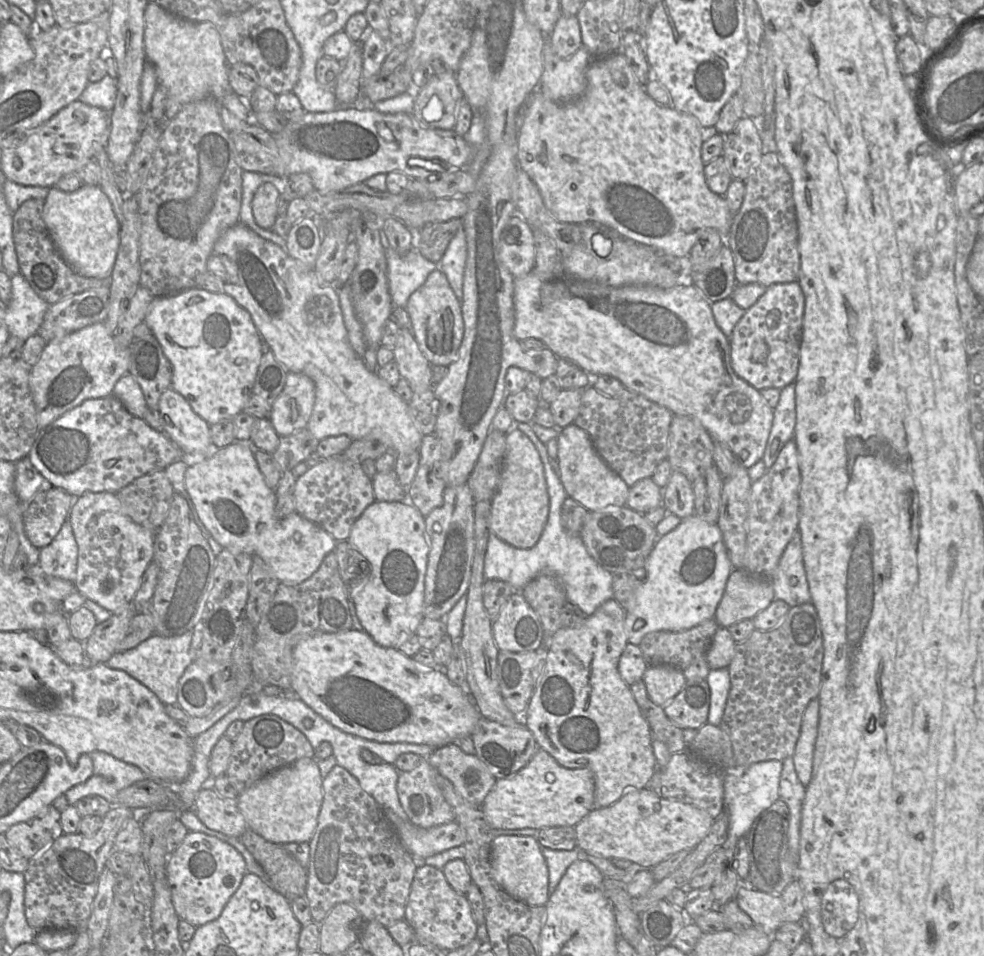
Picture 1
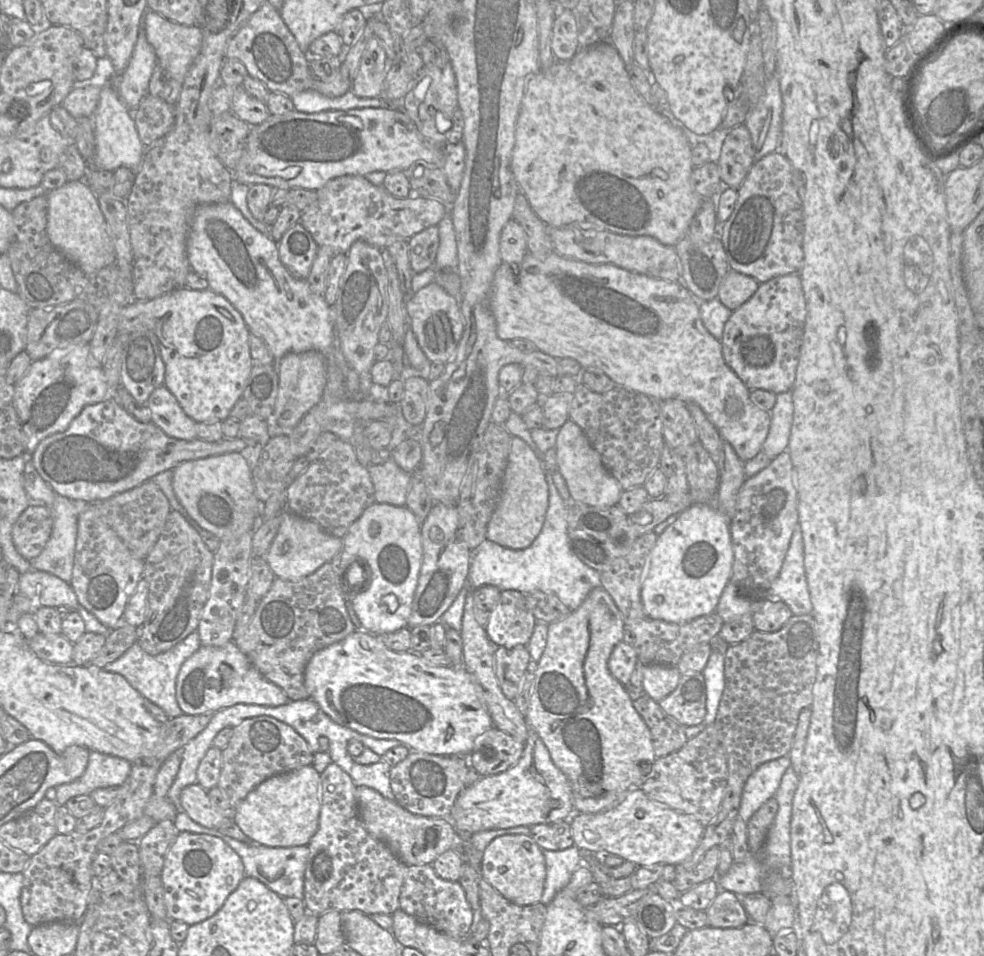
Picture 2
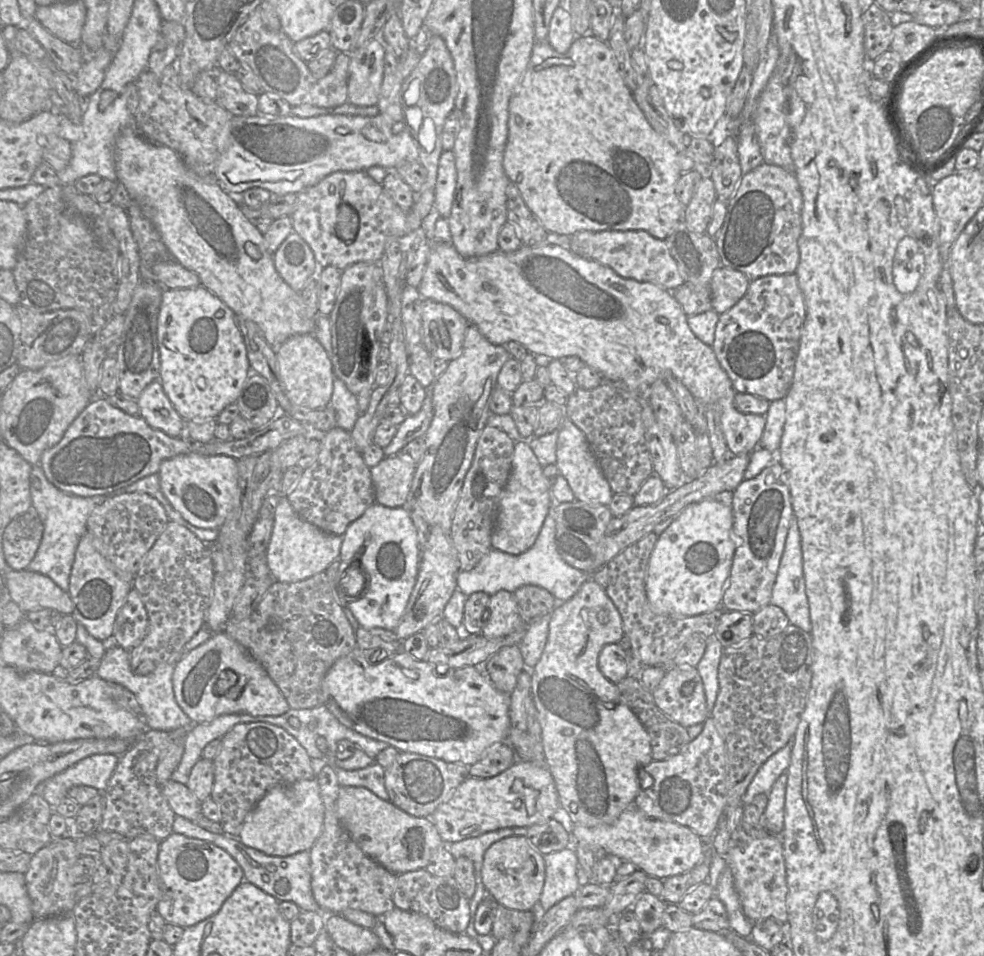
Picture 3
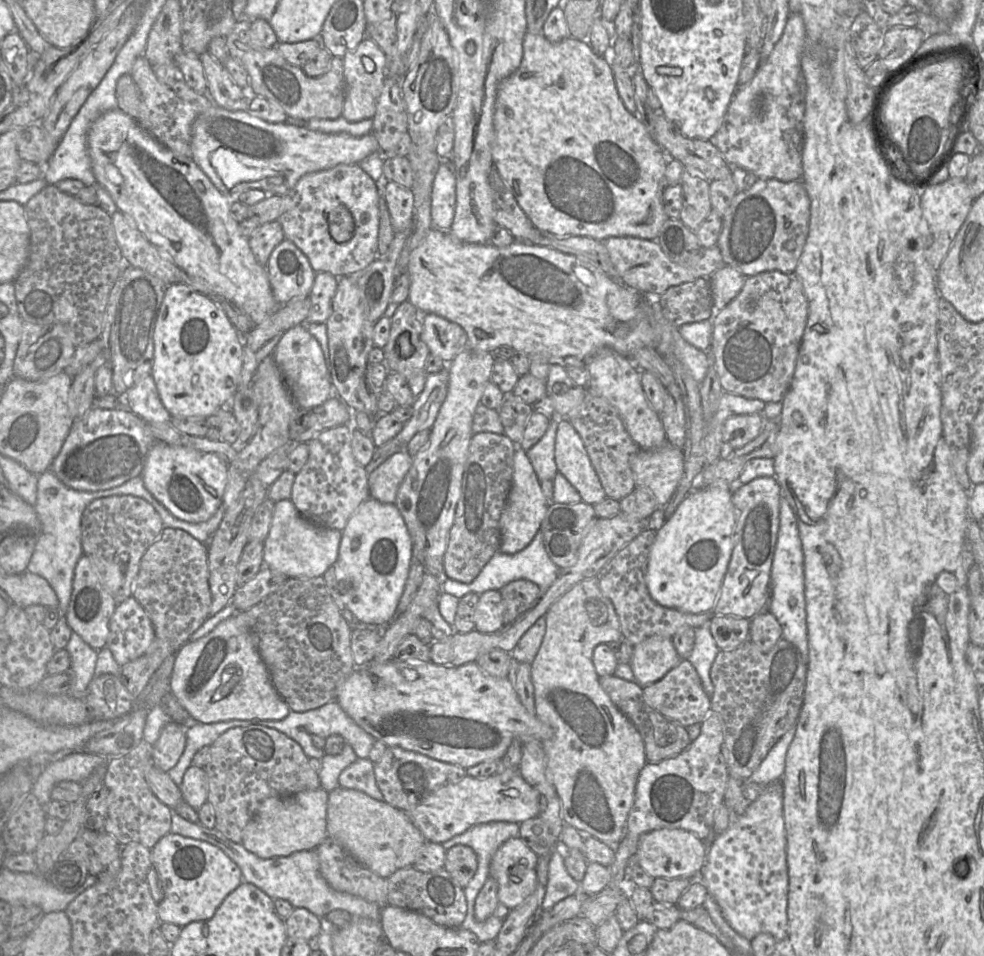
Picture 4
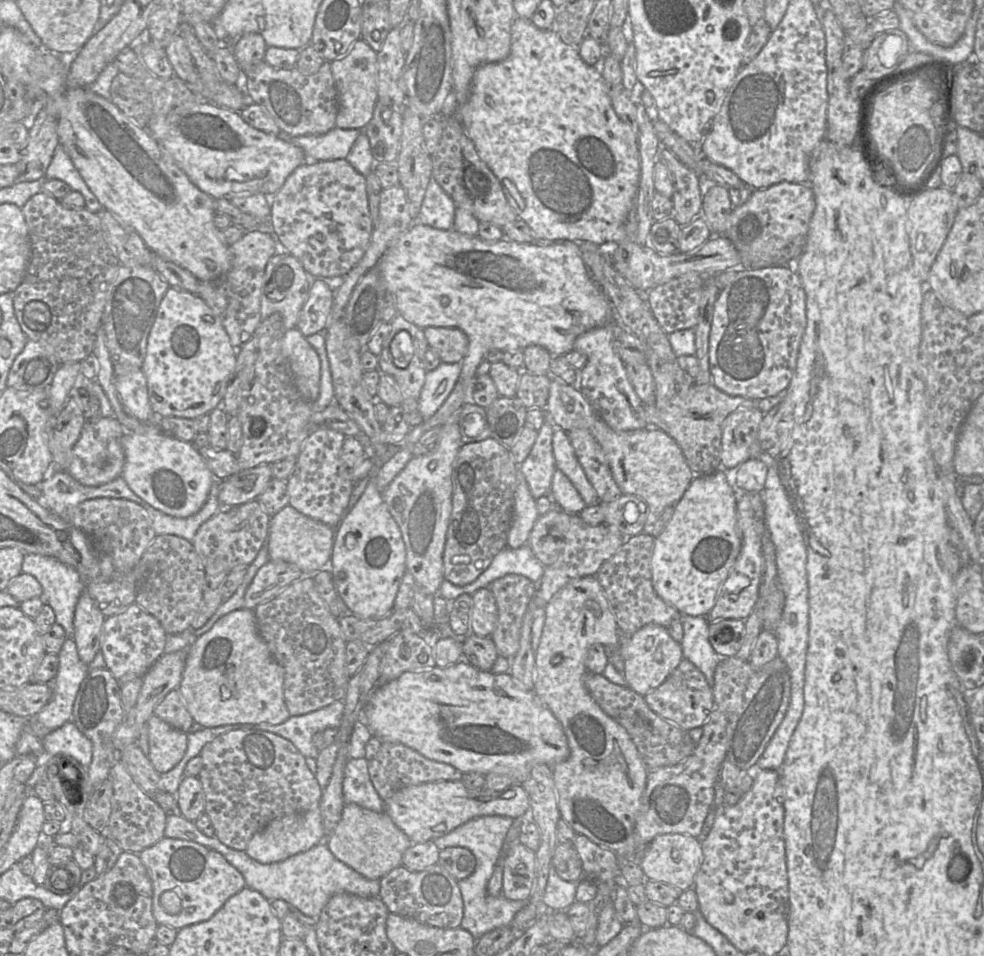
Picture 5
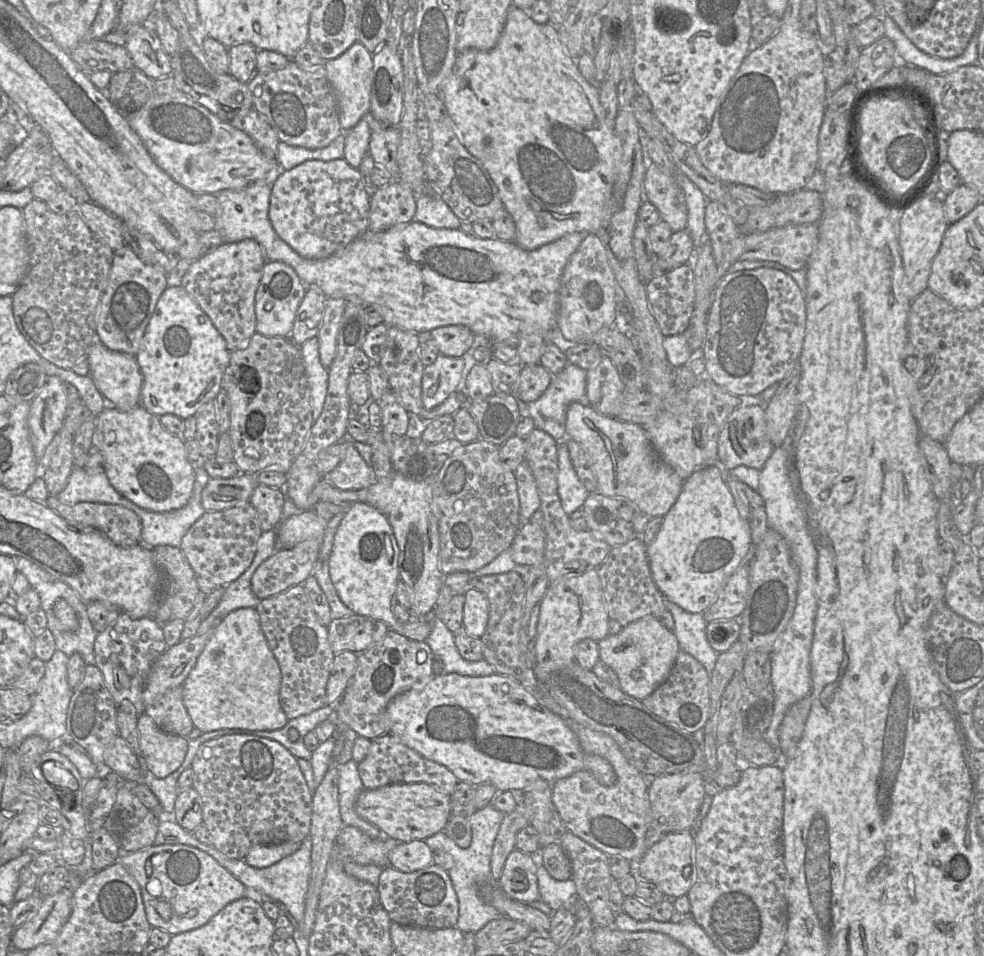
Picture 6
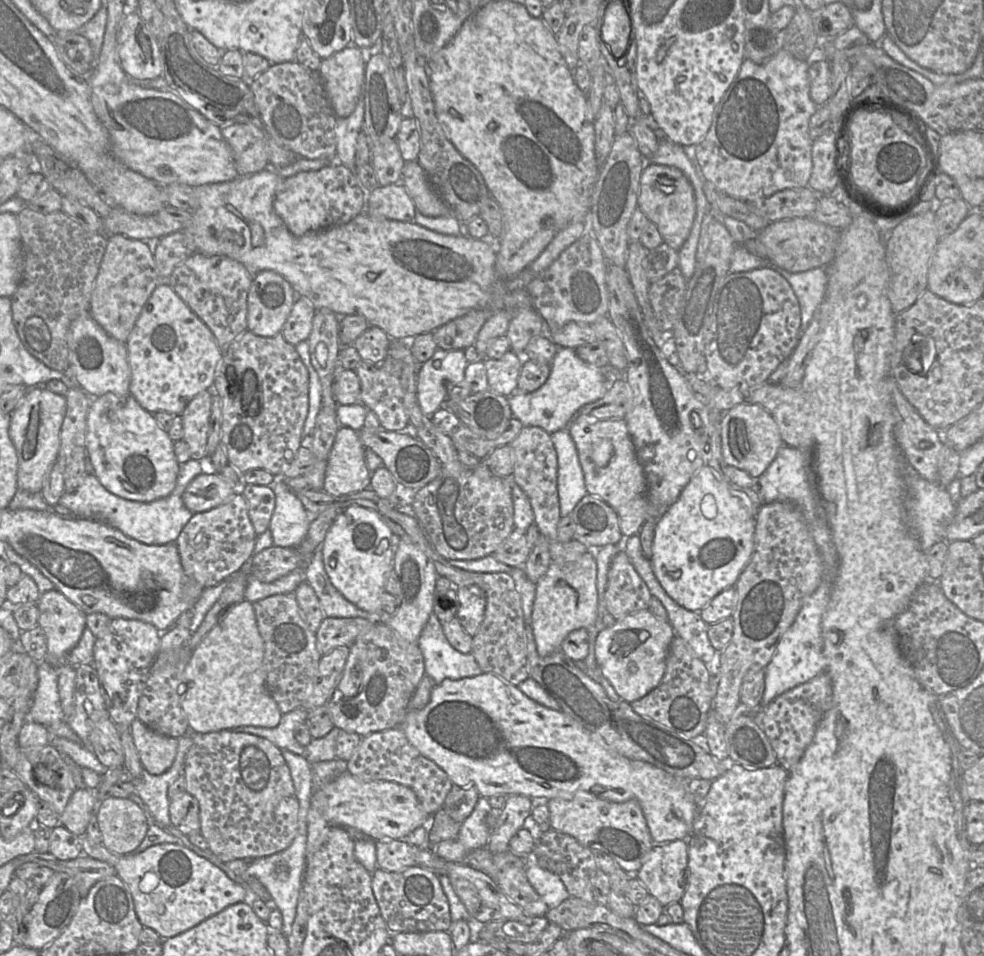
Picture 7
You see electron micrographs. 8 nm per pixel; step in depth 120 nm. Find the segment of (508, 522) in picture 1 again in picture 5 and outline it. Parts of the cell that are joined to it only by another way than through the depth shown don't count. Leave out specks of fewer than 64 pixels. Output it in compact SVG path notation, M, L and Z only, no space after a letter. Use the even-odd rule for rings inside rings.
M517 467L513 518L508 533L507 547L517 549L527 544L530 533L539 517L536 500L530 493L524 475Z

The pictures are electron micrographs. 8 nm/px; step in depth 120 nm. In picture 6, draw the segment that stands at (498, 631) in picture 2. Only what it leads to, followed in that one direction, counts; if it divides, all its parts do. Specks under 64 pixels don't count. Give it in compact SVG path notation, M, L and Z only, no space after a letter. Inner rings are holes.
M472 588L464 592L463 626L473 637L480 638L487 627L490 605L486 595Z

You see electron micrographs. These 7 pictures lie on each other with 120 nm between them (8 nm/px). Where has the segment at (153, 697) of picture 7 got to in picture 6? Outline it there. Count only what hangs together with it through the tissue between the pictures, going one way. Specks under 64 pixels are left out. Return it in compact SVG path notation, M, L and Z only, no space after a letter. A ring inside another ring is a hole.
M182 686L170 689L154 703L145 706L143 713L168 733L186 737L194 728L183 702Z

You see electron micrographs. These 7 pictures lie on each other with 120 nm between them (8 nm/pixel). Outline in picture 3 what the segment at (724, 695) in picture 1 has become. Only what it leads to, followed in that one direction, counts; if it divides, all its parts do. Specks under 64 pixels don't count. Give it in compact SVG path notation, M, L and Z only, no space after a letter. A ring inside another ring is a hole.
M706 637L706 639L706 649L696 669L703 682L708 716L710 716L719 692L718 667L723 646L715 637Z

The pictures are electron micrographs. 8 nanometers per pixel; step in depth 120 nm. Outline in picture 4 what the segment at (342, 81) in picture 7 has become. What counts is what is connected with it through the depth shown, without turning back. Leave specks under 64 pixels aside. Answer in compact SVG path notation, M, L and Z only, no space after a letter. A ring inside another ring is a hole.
M366 36L353 51L346 53L342 59L345 101L341 116L349 122L373 119L384 85L387 55L371 38Z

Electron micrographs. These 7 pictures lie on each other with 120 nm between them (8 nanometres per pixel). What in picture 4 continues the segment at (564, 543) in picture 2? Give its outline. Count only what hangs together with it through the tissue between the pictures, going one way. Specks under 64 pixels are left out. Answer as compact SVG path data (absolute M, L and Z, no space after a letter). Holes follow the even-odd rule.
M539 530L530 544L522 551L515 554L505 554L501 551L495 553L471 583L462 583L450 578L445 579L442 583L442 592L452 594L460 599L470 592L480 595L488 590L500 590L509 582L518 579L529 580L537 584L543 590L553 584L559 575L559 570L560 568L558 568L548 556L542 533Z

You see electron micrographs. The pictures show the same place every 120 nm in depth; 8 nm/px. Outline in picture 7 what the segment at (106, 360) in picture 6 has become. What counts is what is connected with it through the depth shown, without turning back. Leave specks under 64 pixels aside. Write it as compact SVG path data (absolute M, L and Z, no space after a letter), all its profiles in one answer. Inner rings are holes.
M82 314L71 324L68 333L69 362L75 372L77 386L89 396L100 397L106 393L118 396L130 395L131 370L126 343L107 334L91 317Z

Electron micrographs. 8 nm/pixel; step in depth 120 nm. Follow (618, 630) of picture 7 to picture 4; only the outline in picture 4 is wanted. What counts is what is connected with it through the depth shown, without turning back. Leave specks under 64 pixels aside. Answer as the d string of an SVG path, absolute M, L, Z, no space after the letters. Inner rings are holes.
M653 635L634 645L629 665L636 682L645 687L662 679L680 661L671 638Z

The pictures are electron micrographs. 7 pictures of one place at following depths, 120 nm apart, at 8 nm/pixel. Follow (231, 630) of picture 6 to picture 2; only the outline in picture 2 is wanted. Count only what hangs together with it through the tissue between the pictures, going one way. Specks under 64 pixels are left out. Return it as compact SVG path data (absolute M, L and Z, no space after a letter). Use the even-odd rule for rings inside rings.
M233 641L221 647L201 646L181 666L176 680L176 700L184 714L215 713L236 704L280 706L288 701L284 691L267 680L250 662Z

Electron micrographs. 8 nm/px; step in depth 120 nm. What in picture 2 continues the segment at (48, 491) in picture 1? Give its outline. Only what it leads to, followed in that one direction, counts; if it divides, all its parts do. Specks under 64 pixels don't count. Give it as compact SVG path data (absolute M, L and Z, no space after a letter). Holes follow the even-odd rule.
M31 502L12 527L16 551L29 561L36 558L49 540L53 523L53 515L45 505Z

